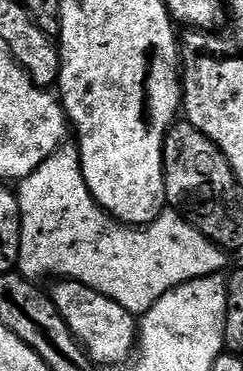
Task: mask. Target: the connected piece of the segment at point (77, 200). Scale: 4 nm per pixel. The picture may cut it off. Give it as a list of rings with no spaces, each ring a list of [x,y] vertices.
[[[76,146],[60,147],[35,173],[20,180],[16,188],[19,209],[21,210],[21,242],[33,243],[33,271],[37,275],[53,275],[63,279],[74,279],[107,297],[118,308],[130,311],[134,317],[140,317],[159,301],[171,289],[187,281],[195,281],[208,275],[219,275],[226,270],[226,252],[199,229],[185,222],[185,216],[172,209],[166,209],[161,216],[147,227],[126,227],[112,219],[95,201],[91,183],[81,171],[81,153]]]

